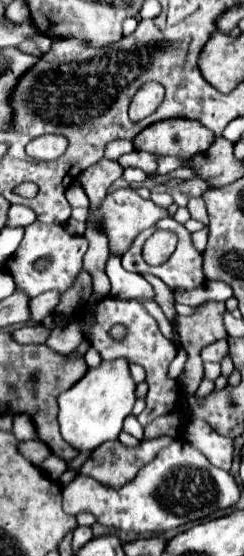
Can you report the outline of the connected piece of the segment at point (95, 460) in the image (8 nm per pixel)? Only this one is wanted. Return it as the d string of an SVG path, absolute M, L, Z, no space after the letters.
M161 436L155 440L143 440L139 446L125 446L119 440L109 440L91 452L77 474L87 474L97 482L121 488L127 480L133 480L135 474L149 464L171 440L173 438L169 436Z

